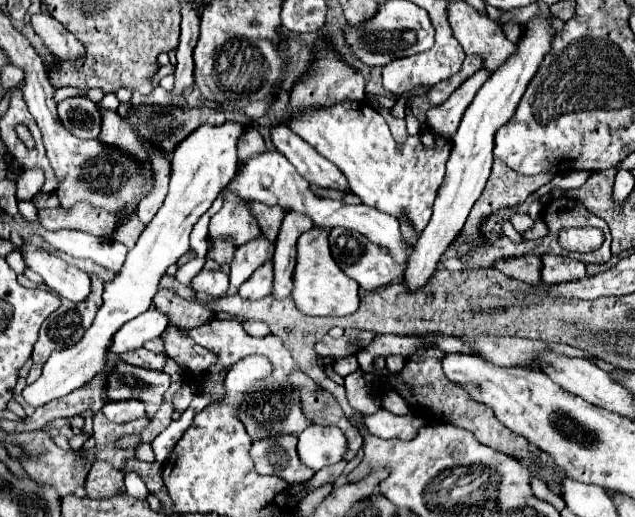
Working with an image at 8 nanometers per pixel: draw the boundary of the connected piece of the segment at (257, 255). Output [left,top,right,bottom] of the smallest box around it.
[227,236,273,294]

